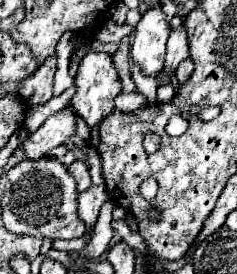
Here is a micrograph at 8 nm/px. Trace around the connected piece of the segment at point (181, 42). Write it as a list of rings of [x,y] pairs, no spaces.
[[[185,25],[177,27],[171,31],[171,37],[167,41],[167,59],[165,59],[165,67],[163,71],[157,75],[159,83],[167,83],[169,81],[169,71],[175,71],[177,65],[181,61],[185,61],[189,57],[189,41],[187,41],[187,29]]]

